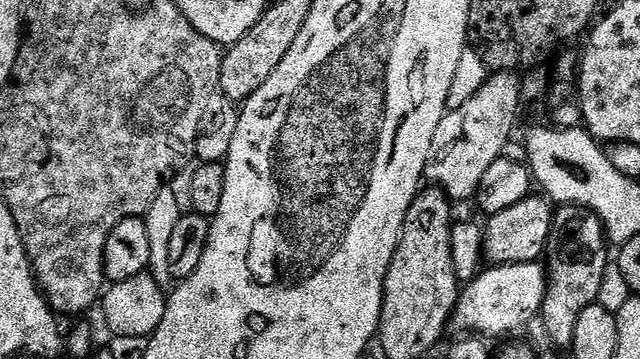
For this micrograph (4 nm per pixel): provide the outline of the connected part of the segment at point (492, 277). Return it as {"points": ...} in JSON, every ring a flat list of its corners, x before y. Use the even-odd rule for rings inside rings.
{"points":[[543,261,530,264,508,264,506,266,489,265,481,270,479,277,467,283,460,291,460,298,452,313,451,329,468,336,483,336,485,339,500,338,503,334,516,334,523,326,541,317,544,297,548,291,548,271]]}

